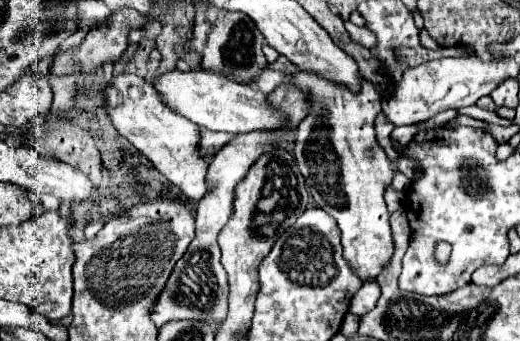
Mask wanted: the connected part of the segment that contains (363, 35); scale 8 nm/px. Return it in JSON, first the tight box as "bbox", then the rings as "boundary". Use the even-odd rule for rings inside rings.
{"bbox":[345,22,377,48],"boundary":[[[345,22],[345,28],[347,28],[347,32],[349,32],[349,36],[353,36],[353,40],[357,40],[361,46],[365,46],[367,48],[367,42],[377,42],[377,38],[375,38],[375,34],[369,30],[369,28],[359,28],[359,26],[355,26],[355,24],[351,24],[351,22]]]}

